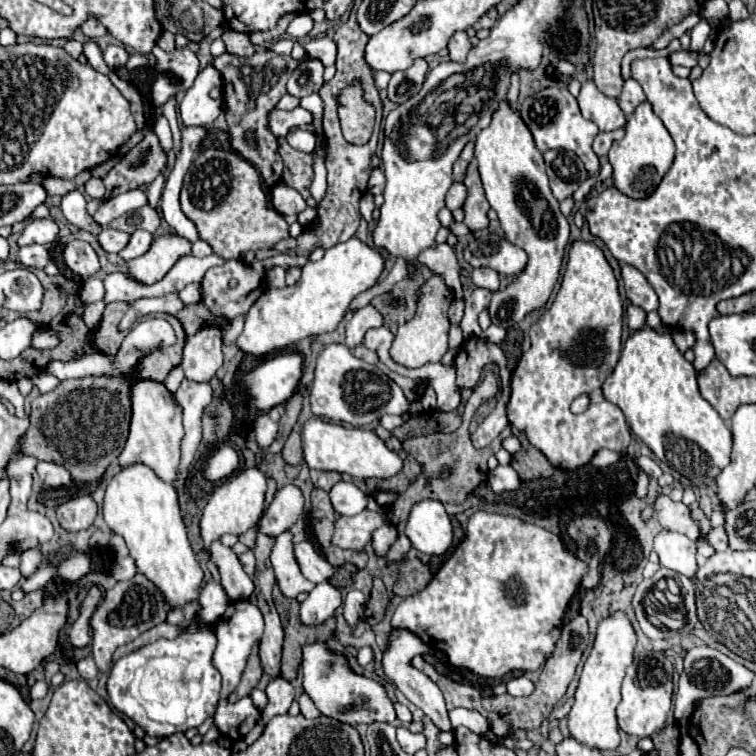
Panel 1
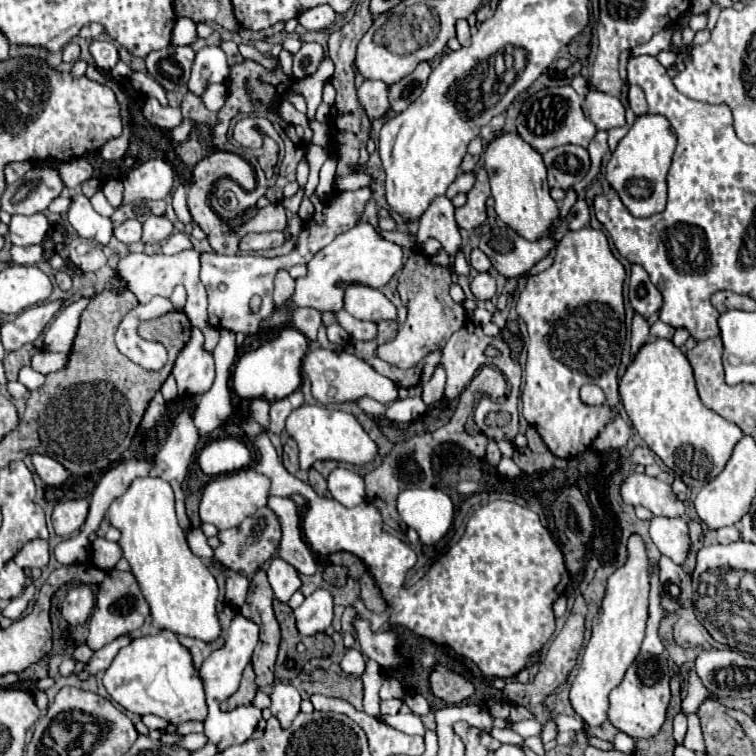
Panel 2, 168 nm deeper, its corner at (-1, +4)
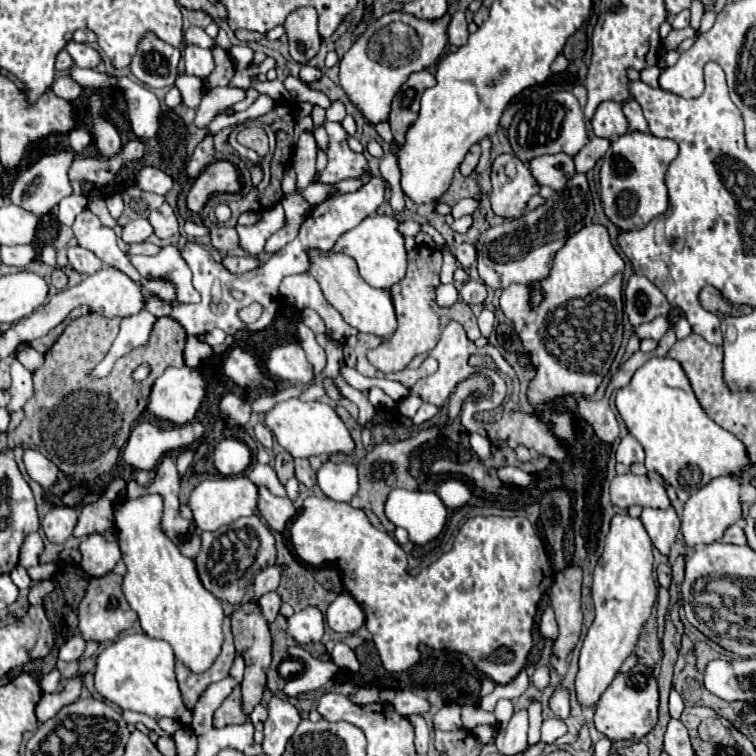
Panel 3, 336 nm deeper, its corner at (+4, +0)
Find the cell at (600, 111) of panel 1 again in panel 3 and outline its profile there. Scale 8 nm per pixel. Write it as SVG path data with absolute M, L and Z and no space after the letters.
M602 102L592 118L592 130L600 138L614 138L628 132L628 120L618 102Z

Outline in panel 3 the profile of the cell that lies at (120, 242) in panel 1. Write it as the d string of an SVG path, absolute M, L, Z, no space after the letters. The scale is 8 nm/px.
M140 218L140 220L132 220L130 224L124 226L124 232L122 232L122 240L126 244L134 244L134 242L144 242L148 236L154 234L154 228L152 224L146 220L146 218Z

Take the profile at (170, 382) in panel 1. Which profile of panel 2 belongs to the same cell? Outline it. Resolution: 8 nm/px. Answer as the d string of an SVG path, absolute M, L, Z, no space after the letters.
M169 376L169 378L165 380L165 384L161 386L161 394L163 394L163 398L165 398L167 402L171 402L171 400L177 398L177 384L175 384L175 378L173 378L173 376Z

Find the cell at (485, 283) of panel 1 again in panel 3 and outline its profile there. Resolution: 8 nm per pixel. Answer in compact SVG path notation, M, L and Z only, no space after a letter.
M464 242L464 244L460 244L460 246L454 250L454 256L456 256L456 260L460 262L462 268L468 268L468 266L476 260L476 250L474 250L472 244Z

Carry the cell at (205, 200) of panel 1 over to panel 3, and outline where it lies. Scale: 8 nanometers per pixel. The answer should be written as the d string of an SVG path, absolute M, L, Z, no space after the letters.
M214 162L210 164L192 184L188 192L188 208L192 212L200 212L210 196L218 192L238 192L238 172L230 162Z

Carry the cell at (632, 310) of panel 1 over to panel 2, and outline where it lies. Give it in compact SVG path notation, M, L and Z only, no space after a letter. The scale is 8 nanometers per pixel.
M635 314L631 326L631 352L635 354L649 340L649 322L645 316Z

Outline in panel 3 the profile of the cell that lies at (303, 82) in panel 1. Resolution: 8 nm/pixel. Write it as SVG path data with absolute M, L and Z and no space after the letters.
M312 6L294 10L284 20L284 30L288 36L290 56L296 62L306 64L308 60L312 60L316 56L322 38L318 34L318 14Z

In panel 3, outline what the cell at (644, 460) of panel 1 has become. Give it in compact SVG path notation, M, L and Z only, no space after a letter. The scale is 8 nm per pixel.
M626 434L616 450L616 460L630 466L632 462L644 462L644 448L636 442L636 438L632 438L630 434Z

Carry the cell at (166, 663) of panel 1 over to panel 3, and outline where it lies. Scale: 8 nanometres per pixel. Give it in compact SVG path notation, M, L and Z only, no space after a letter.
M126 634L98 654L94 668L94 686L98 694L118 704L122 710L142 712L154 720L168 716L188 726L192 722L192 712L180 698L174 664L174 652L164 640L156 640L146 634Z

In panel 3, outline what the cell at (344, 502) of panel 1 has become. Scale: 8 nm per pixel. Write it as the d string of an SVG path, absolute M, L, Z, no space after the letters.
M348 462L322 464L318 470L318 486L328 498L336 502L350 502L358 492L356 466Z

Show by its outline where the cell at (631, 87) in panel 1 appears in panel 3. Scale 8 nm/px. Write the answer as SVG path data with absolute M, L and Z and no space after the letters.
M630 98L628 102L624 102L622 108L624 108L624 114L626 114L628 122L630 122L630 130L648 132L648 122L646 122L646 118L644 118L644 114L642 114L640 104L638 104L634 98Z

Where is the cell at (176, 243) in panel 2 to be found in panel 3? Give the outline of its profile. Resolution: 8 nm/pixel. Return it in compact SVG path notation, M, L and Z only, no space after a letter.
M150 242L130 244L130 246L128 246L128 256L134 256L134 254L156 254L158 250L160 250L160 246L156 246L156 244L150 244Z

